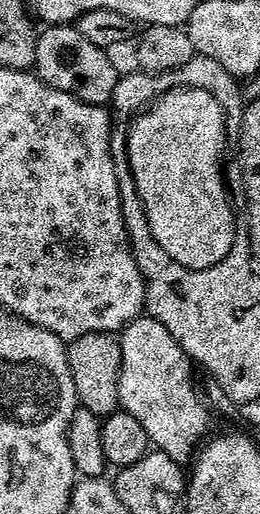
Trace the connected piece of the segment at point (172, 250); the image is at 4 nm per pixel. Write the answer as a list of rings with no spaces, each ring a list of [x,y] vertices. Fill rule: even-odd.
[[[200,88],[173,89],[162,94],[157,101],[133,118],[130,127],[126,133],[124,153],[153,238],[181,266],[192,270],[215,266],[231,250],[231,245],[238,236],[222,177],[222,157],[228,132],[223,109],[208,91]]]

